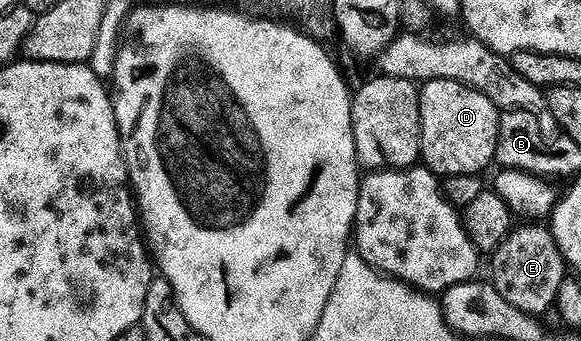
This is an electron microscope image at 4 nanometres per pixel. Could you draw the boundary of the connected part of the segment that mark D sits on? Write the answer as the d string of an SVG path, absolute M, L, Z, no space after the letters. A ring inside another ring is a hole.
M426 81L420 86L419 92L421 95L421 161L424 168L436 173L442 179L455 175L484 174L484 169L489 164L492 166L497 156L497 140L499 139L499 123L501 122L502 110L498 109L495 103L491 103L491 99L487 99L487 95L483 95L458 81Z

